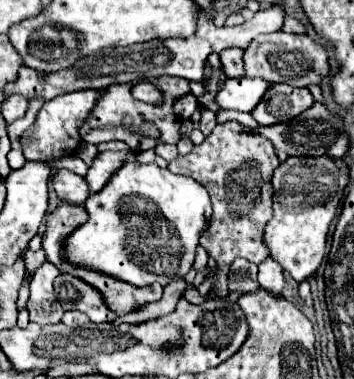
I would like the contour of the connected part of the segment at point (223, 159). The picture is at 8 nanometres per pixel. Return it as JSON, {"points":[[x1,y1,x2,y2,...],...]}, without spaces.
{"points":[[238,122,218,124,200,146,194,146,190,154,178,156,168,164,174,174,190,176,200,182,214,206,214,214,208,228,200,236,200,244,208,250,208,256,216,260,218,274,212,280,212,288,218,296,228,294,226,274,234,258,246,258,260,264,270,256,268,246,262,242,264,226,272,218,272,172,278,168,278,158,270,140,260,134,244,134]]}

